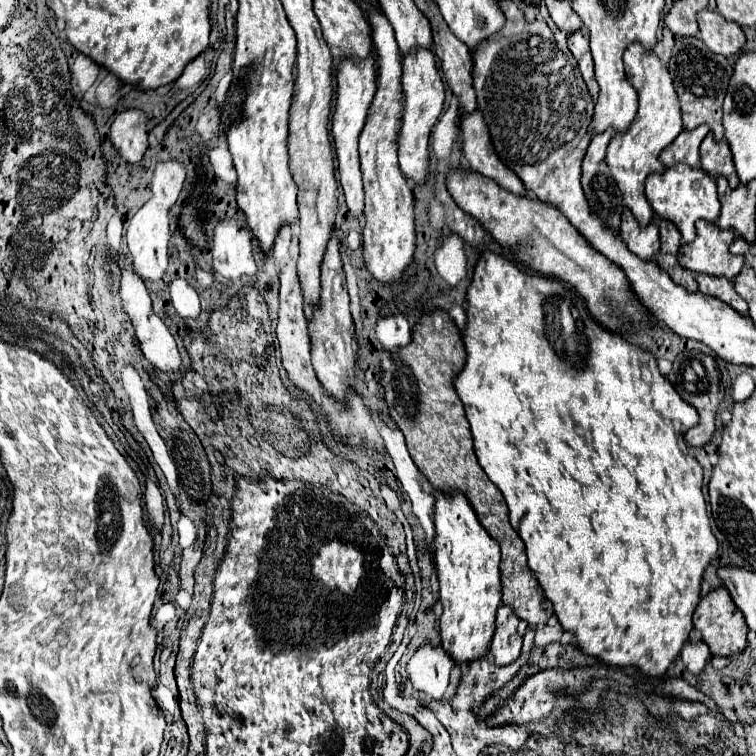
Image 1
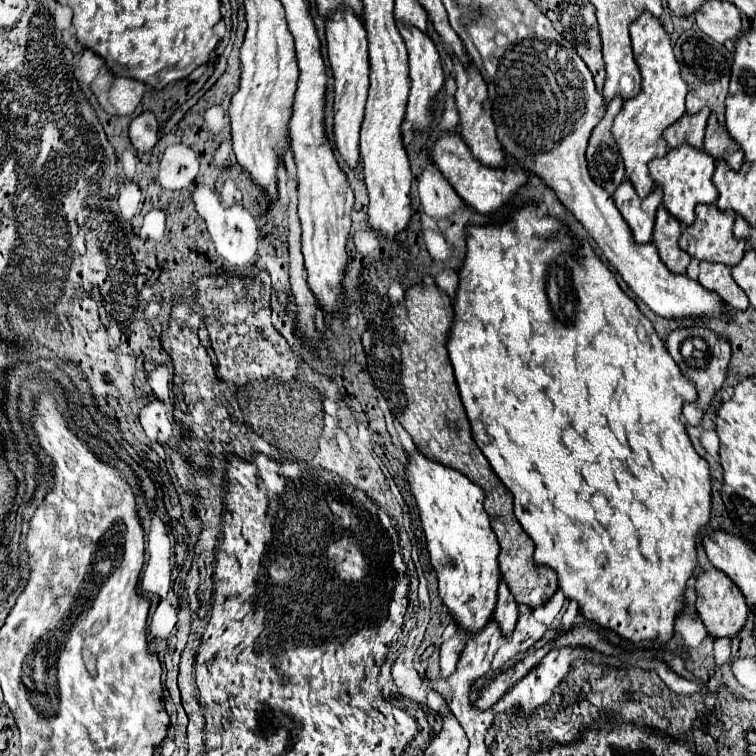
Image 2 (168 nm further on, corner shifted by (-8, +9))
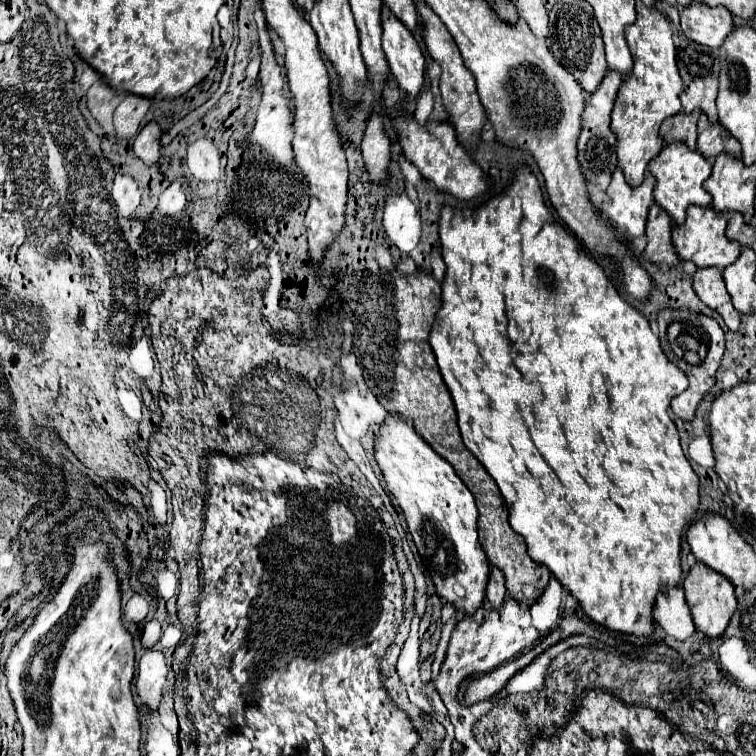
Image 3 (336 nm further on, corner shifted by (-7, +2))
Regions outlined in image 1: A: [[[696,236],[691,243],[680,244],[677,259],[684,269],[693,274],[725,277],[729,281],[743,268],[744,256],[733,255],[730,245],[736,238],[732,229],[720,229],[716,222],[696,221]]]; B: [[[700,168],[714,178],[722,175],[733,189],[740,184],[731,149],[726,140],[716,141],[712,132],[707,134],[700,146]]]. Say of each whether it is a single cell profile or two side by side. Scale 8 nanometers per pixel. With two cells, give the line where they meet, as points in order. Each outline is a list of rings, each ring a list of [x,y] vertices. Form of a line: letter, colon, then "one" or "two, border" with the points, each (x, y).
A: one
B: one

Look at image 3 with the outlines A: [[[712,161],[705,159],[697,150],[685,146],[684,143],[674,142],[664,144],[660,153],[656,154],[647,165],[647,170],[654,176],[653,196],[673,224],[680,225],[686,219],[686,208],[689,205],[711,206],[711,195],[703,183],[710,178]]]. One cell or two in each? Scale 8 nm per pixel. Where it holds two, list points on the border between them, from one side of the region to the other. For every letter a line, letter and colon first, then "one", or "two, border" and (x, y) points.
A: one

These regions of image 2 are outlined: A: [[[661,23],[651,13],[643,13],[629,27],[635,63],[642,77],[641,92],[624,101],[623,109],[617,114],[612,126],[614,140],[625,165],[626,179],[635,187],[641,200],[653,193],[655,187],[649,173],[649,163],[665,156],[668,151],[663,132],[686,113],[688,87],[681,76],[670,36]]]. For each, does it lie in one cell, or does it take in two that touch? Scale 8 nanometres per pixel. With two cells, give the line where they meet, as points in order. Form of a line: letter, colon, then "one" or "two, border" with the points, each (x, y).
A: one

